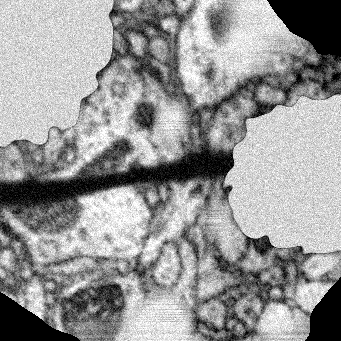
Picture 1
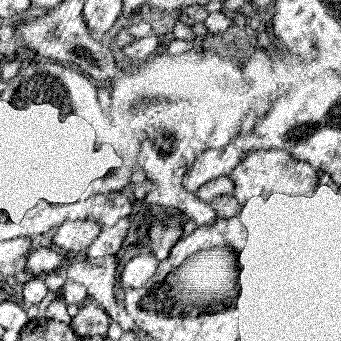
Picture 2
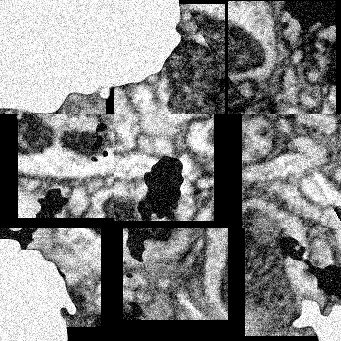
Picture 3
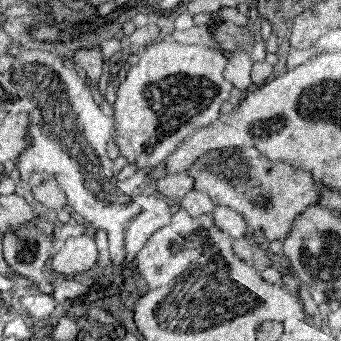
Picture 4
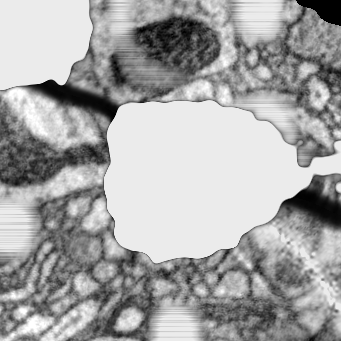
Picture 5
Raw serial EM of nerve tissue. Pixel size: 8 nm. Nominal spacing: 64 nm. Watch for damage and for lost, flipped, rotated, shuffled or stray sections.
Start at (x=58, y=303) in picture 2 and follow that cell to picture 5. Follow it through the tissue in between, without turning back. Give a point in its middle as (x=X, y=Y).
(x=306, y=68)

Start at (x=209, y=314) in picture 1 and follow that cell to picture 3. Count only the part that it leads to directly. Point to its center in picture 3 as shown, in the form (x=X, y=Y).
(x=309, y=102)

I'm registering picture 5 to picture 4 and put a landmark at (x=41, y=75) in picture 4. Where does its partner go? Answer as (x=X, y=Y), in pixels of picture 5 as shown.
(x=289, y=274)

